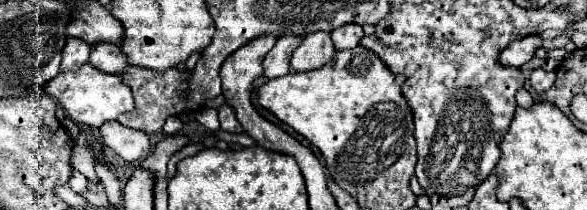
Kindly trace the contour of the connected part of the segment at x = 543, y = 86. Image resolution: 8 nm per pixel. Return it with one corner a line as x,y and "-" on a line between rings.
537,68
537,70
533,70
531,72
531,86
533,86
533,90
537,92
537,94
543,94
547,88
551,88
553,86
553,82
555,82
555,72
547,72
547,70
543,70
543,68

